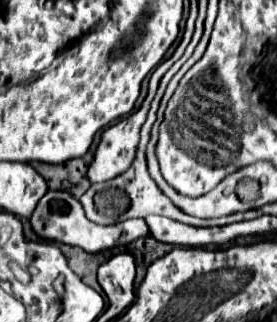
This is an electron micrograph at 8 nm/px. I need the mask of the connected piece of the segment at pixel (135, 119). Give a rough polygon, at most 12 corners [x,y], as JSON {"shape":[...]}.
{"shape":[[148,96],[134,114],[102,134],[92,182],[106,182],[130,168],[146,122]]}

